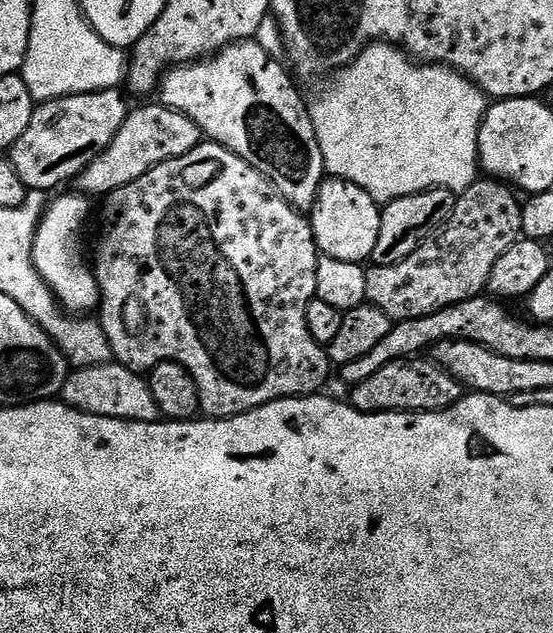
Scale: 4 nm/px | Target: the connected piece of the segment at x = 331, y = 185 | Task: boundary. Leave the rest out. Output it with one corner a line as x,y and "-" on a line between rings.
328,176
319,189
309,220
322,256
363,263
370,258
373,247
377,247
377,231
381,231
381,205
361,187
340,177

